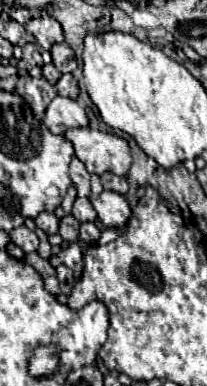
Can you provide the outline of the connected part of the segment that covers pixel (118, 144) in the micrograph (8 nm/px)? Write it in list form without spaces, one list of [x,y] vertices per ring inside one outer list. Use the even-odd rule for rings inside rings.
[[[72,128],[66,138],[74,144],[76,156],[86,166],[104,166],[104,172],[126,176],[132,164],[130,146],[122,136],[92,128]]]

